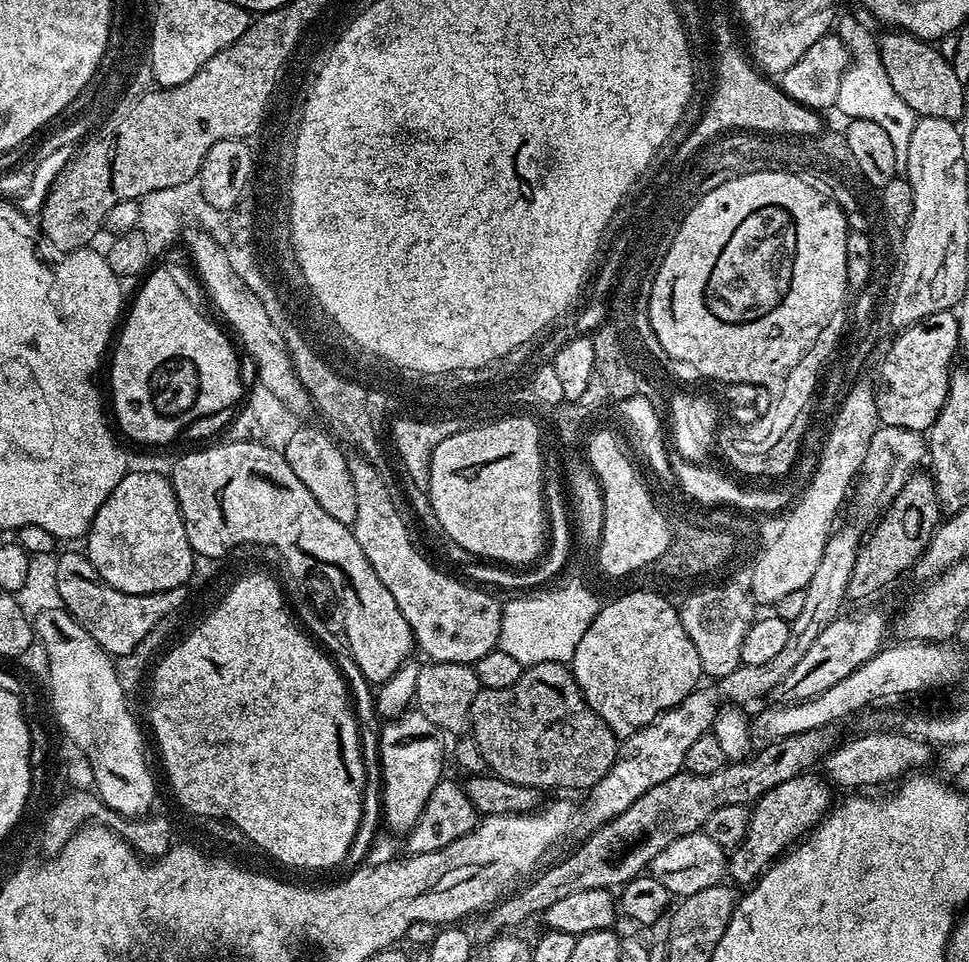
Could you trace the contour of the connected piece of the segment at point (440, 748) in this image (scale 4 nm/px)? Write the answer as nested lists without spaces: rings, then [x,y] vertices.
[[[409,710],[401,716],[389,719],[383,729],[379,729],[380,738],[380,779],[382,781],[382,820],[389,824],[394,831],[403,833],[413,828],[438,782],[445,775],[444,772],[444,740],[440,729],[418,710]]]

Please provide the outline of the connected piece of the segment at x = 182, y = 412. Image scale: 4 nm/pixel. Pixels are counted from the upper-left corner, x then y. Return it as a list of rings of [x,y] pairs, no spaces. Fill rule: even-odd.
[[[154,272],[143,277],[144,285],[132,309],[129,312],[127,309],[123,317],[111,353],[112,408],[121,430],[140,444],[168,444],[175,436],[177,439],[190,422],[206,418],[206,414],[218,414],[218,410],[236,408],[241,403],[240,364],[231,346],[224,344],[225,329],[215,328],[208,320],[200,320],[199,310],[192,305],[190,297],[184,296],[179,282],[170,273]]]

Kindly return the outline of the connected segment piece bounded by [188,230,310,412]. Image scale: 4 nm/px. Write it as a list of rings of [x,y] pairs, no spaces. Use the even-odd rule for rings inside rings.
[[[195,230],[188,236],[188,252],[196,263],[196,272],[212,299],[212,304],[224,315],[223,323],[232,324],[236,336],[242,347],[248,351],[250,359],[256,363],[256,372],[260,375],[260,384],[280,404],[285,404],[292,412],[300,412],[309,407],[310,397],[302,382],[296,376],[292,365],[292,353],[289,341],[279,332],[277,325],[266,314],[263,303],[240,280],[239,274],[232,268],[228,260],[228,253],[207,232]],[[228,323],[228,324],[227,324]],[[285,338],[285,341],[284,341]]]

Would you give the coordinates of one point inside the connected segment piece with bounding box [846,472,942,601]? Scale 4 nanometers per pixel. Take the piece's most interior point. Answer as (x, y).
(902, 535)

